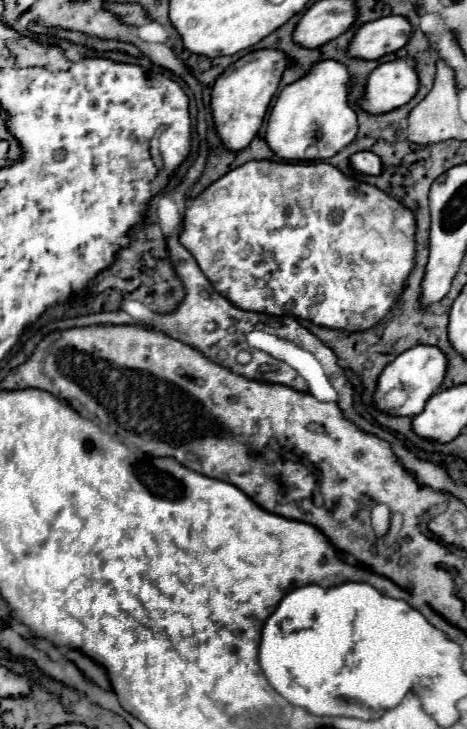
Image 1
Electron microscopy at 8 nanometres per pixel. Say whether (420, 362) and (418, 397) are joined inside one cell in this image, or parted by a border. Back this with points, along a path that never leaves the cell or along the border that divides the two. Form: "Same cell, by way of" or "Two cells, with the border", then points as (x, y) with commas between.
Same cell, by way of (416, 375), (424, 389)

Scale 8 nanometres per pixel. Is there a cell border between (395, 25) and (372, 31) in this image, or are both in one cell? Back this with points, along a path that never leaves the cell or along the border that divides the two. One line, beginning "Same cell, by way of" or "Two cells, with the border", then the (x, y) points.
Same cell, by way of (383, 25)

